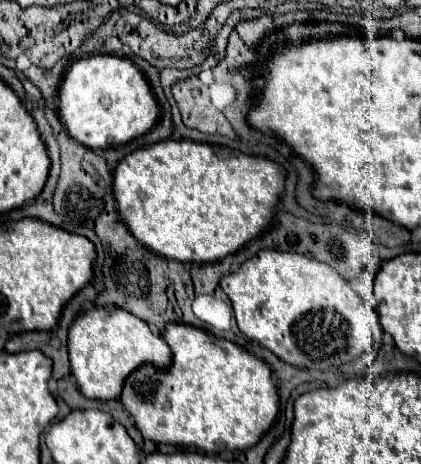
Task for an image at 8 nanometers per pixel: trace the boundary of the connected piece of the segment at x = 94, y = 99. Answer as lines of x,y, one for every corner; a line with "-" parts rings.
91,55
77,59
59,85
59,119
69,137
89,149
111,149
145,135
159,117
145,75
125,57

